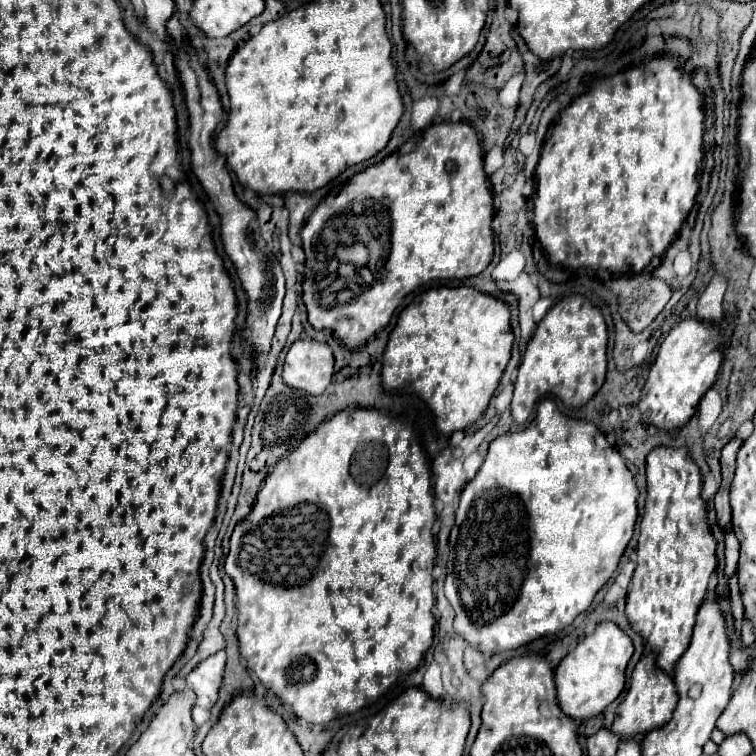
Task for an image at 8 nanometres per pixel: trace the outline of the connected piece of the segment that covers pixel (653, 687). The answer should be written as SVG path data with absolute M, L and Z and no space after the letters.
M649 653L645 655L631 677L631 687L625 695L625 699L621 701L621 705L617 707L615 713L615 721L611 725L611 733L619 735L621 739L633 739L633 737L643 737L649 731L665 725L669 721L669 715L673 715L673 707L677 703L677 693L675 693L675 683L673 677L665 671L661 671L655 665L655 655Z

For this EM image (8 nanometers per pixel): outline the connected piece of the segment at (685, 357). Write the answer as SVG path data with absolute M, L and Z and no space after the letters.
M687 319L671 329L659 349L655 363L651 365L649 377L641 391L639 411L643 425L671 431L681 429L695 415L701 397L713 385L719 373L731 331L733 325L727 325L725 329L715 329L713 325L699 319Z

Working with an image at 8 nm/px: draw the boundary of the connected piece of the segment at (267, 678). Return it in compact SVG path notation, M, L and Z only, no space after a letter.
M353 409L347 413L341 411L333 415L331 419L323 421L303 443L291 451L285 459L281 459L275 467L275 471L265 479L257 503L253 505L249 517L238 523L230 538L230 549L225 559L225 571L235 583L235 595L237 595L237 637L241 645L241 657L247 661L249 671L253 671L259 681L273 691L283 705L289 705L293 715L299 719L305 719L313 725L327 727L329 721L333 721L339 715L349 715L365 705L377 701L393 683L397 677L407 675L415 671L425 655L425 651L433 643L433 627L435 617L431 613L431 607L435 605L433 597L433 565L435 565L435 539L433 539L433 523L435 523L435 509L433 509L433 489L431 489L431 469L427 463L427 457L423 455L417 435L411 427L411 423L403 423L399 419L393 419L391 415L375 409Z

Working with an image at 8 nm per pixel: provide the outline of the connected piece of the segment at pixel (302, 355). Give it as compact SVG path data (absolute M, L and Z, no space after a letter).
M295 341L285 357L283 381L293 387L307 391L309 395L321 395L333 375L333 353L329 345L319 341Z

